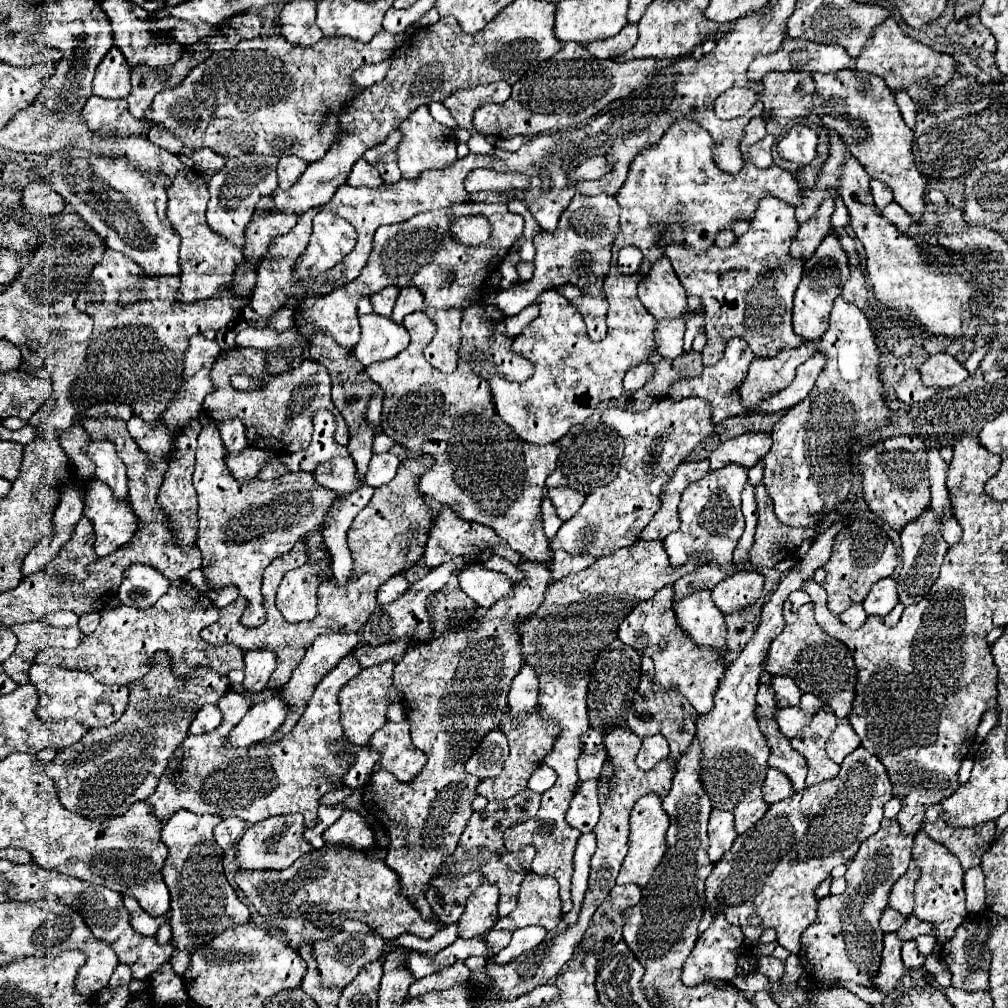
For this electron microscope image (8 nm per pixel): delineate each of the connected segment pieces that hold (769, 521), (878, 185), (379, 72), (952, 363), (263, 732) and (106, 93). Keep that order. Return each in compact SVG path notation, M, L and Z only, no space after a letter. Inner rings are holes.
M762 484L756 488L756 502L760 518L756 540L750 550L750 562L754 562L754 566L774 568L780 560L796 556L796 550L804 540L816 536L814 528L788 528L786 524L780 524L780 520L776 520L772 500Z
M872 180L870 190L872 190L874 202L876 202L876 206L878 206L880 210L886 208L886 206L892 202L892 190L890 190L886 184L882 184L880 180Z
M384 60L384 62L380 62L380 64L368 64L368 66L364 66L364 68L358 68L356 70L356 76L352 76L352 88L356 90L360 90L360 88L368 88L368 86L372 86L372 84L376 84L376 82L380 82L380 80L384 80L384 76L386 76L386 72L388 72L388 68L390 68L390 60Z
M934 354L920 366L922 382L926 386L950 388L968 378L968 370L950 354Z
M280 696L254 704L246 712L246 716L238 722L238 726L230 732L230 736L226 738L226 746L246 748L266 740L268 736L272 736L272 732L276 732L276 728L280 728L284 716L286 716L286 708Z
M112 48L104 60L98 64L92 94L100 98L128 98L132 86L130 86L130 66L124 60L124 56Z

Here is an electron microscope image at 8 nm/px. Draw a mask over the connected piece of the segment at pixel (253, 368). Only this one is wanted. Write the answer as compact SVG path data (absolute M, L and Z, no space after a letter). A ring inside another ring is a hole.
M230 348L222 352L214 366L212 366L212 382L214 382L214 392L206 396L204 400L204 412L212 420L230 420L230 418L240 418L246 426L246 438L248 446L256 448L270 448L274 454L290 454L298 452L310 446L312 440L312 416L318 408L332 410L336 416L338 428L336 428L336 442L346 446L348 444L348 428L344 424L342 414L334 408L332 398L330 398L330 380L328 372L324 366L316 364L314 360L304 360L298 368L280 372L276 376L270 376L262 388L256 390L236 390L230 382L234 374L248 374L256 380L264 378L266 372L266 354L256 348ZM272 438L280 440L282 444L272 444Z

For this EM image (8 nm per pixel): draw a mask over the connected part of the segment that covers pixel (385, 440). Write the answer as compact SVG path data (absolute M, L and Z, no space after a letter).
M380 432L378 436L374 436L374 454L384 454L384 452L388 452L392 446L394 446L396 442L392 442L384 432Z

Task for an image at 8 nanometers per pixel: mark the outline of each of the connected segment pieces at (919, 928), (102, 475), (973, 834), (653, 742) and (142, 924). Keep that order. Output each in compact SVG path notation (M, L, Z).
M910 914L908 920L904 922L904 926L898 930L898 938L900 938L902 942L906 942L906 940L914 940L914 938L920 936L920 934L932 934L932 924L922 922L922 920L918 920L914 914Z
M112 442L88 444L84 452L96 464L96 478L110 486L116 500L126 500L126 494L128 494L126 468L124 468L124 462L116 456Z
M934 804L926 812L922 830L934 842L948 848L948 852L952 852L960 860L960 866L966 872L968 868L980 866L982 854L990 848L990 844L994 840L996 822L980 824L974 828L956 828L942 818L940 804Z
M656 734L656 736L644 738L640 754L638 754L638 768L650 770L656 762L664 760L668 756L668 752L670 752L670 748L668 748L668 742L664 740L664 736Z
M124 896L124 904L126 904L128 912L130 912L130 924L132 924L132 928L134 928L138 934L142 934L142 936L156 936L160 924L166 924L166 922L168 922L166 916L156 916L156 918L154 918L154 916L150 916L150 914L146 914L146 912L136 904L136 900L132 900L130 896Z

